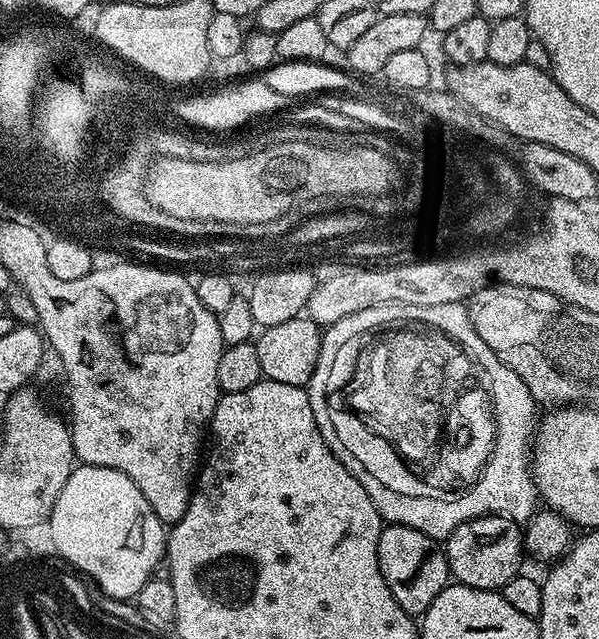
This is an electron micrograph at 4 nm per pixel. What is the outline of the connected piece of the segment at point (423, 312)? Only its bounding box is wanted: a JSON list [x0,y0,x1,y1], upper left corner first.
[308,303,536,541]

